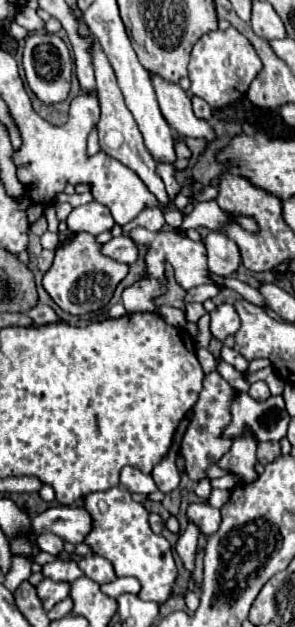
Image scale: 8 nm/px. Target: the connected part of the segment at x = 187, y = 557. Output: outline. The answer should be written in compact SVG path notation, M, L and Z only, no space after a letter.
M189 523L189 527L185 529L185 533L179 537L177 545L175 545L175 551L177 555L181 557L183 561L183 567L193 573L195 569L195 551L197 551L197 537L199 537L199 529L197 525Z

